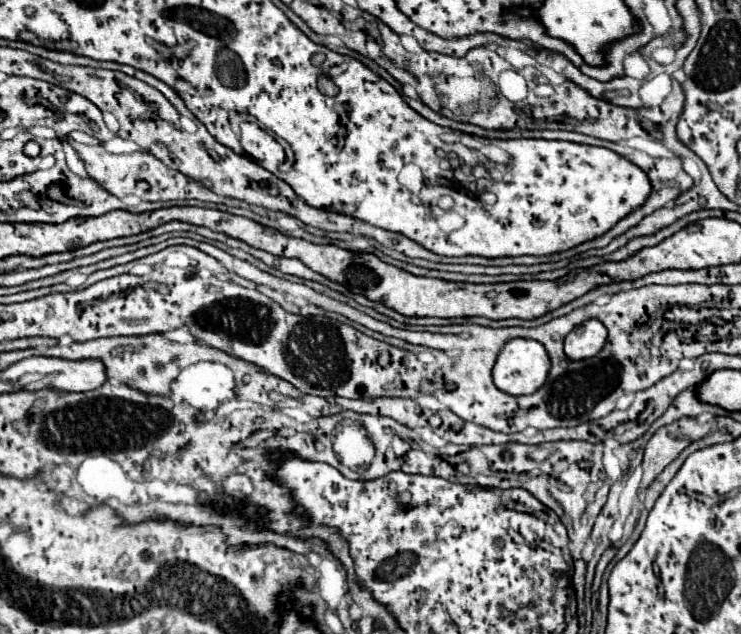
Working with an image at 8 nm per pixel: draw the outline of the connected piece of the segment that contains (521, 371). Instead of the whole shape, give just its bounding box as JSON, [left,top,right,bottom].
[493,339,549,395]

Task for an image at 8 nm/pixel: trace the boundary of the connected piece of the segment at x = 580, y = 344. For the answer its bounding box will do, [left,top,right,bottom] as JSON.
[565,319,607,361]

